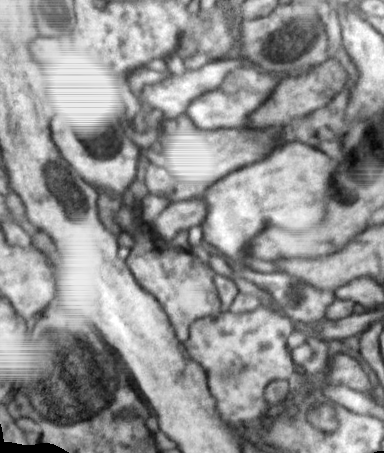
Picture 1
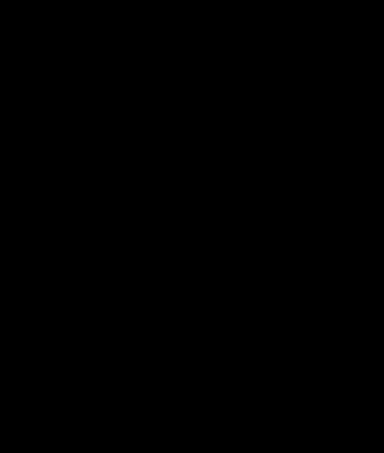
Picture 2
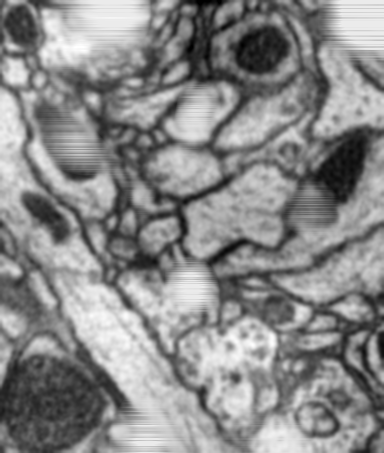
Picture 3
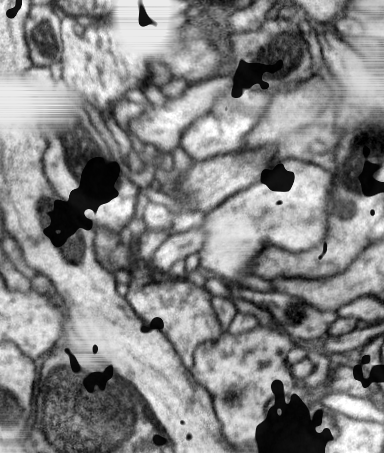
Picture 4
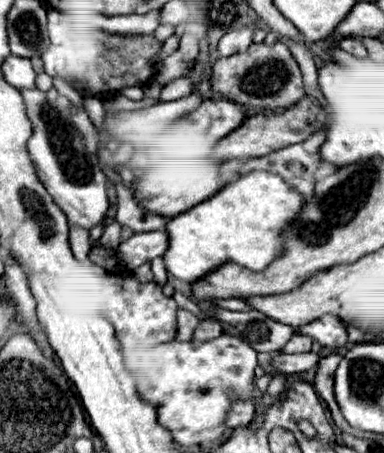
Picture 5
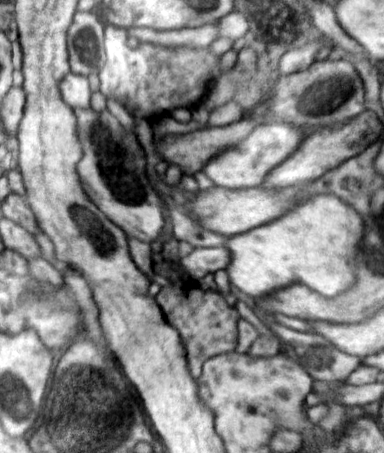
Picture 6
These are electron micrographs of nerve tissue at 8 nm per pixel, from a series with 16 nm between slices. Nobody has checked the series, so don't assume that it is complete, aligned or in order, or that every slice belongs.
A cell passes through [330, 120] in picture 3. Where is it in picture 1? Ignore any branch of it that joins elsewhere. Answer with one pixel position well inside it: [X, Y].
[381, 85]

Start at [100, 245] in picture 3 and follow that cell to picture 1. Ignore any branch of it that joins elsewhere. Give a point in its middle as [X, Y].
[107, 208]

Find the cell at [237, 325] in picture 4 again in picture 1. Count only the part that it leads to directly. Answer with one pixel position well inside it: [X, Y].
[243, 303]

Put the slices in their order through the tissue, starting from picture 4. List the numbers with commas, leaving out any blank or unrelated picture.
4, 1, 6, 5, 3

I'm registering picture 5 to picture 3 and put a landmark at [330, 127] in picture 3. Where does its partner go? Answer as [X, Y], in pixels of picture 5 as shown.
[340, 152]

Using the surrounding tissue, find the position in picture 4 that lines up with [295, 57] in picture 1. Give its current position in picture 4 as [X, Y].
[283, 74]

